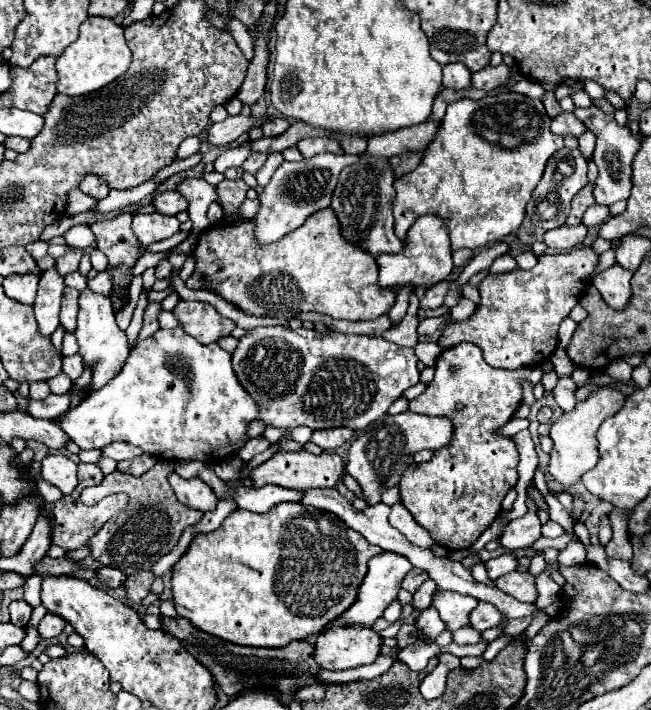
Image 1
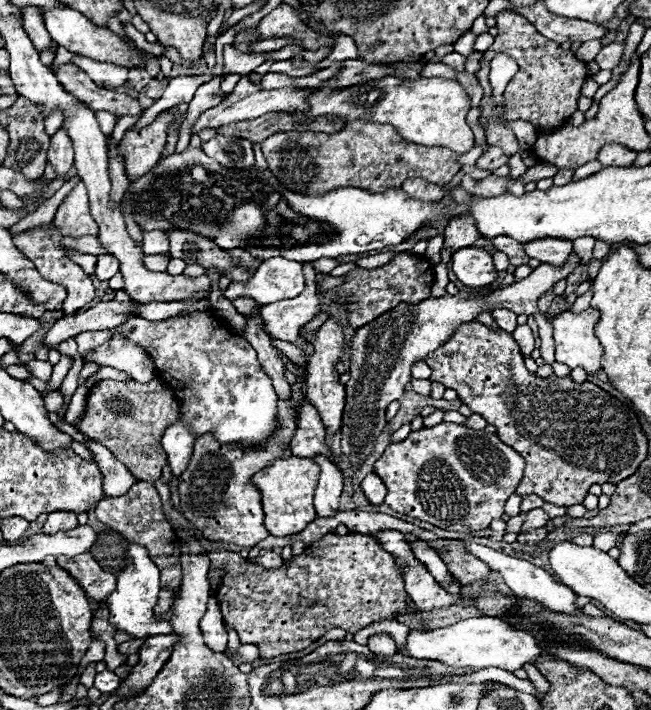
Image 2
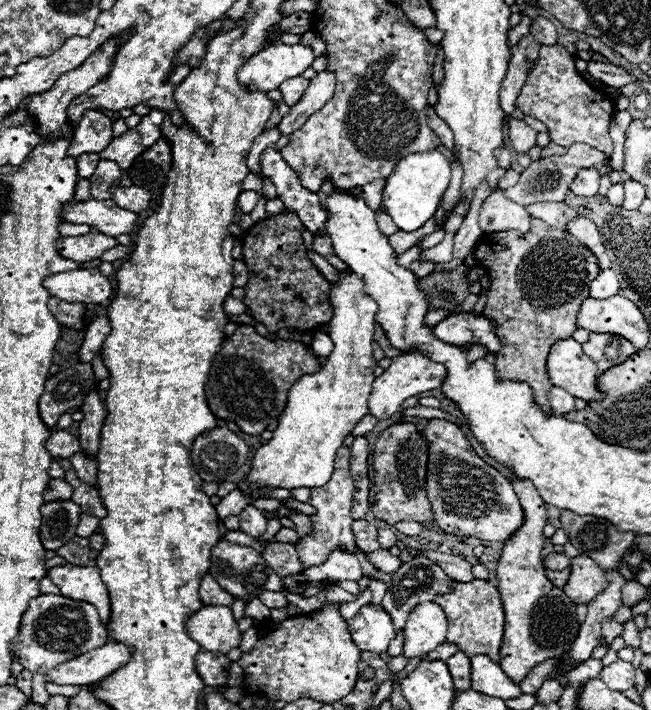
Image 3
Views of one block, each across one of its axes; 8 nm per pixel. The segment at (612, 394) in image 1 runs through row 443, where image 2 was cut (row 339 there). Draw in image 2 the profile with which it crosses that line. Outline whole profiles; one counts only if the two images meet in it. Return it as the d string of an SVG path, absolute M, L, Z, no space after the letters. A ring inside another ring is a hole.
M588 308L582 314L564 310L552 320L556 362L574 368L584 368L588 374L602 370L602 346L594 336L600 312Z

